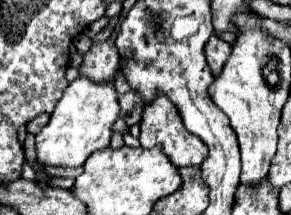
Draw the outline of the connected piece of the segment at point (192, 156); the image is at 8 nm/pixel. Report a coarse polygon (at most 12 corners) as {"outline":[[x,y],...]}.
{"outline":[[163,94],[143,110],[141,146],[169,160],[201,166],[207,146]]}

